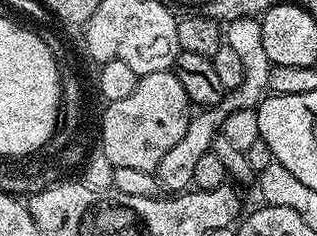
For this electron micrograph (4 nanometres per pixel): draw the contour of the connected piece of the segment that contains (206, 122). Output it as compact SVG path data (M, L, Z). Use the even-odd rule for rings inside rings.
M243 17L227 22L222 33L223 40L242 59L242 83L238 87L227 90L226 96L218 107L208 107L197 112L192 122L186 127L186 135L174 143L171 153L162 155L162 163L158 163L155 169L156 179L169 194L179 195L192 185L196 164L202 159L202 155L212 152L212 144L217 134L221 132L228 114L239 109L255 109L264 100L269 92L268 80L272 70L272 61L266 59L266 50L262 43L262 27L255 17Z

